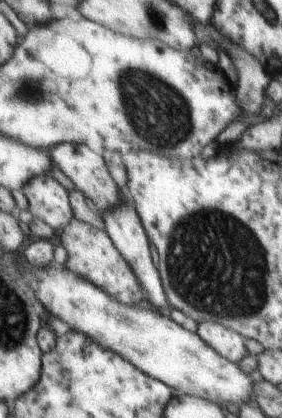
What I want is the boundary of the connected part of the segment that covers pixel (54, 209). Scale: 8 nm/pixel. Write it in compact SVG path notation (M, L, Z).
M37 175L24 184L22 191L29 201L33 218L44 220L60 232L74 219L67 188L49 175Z

